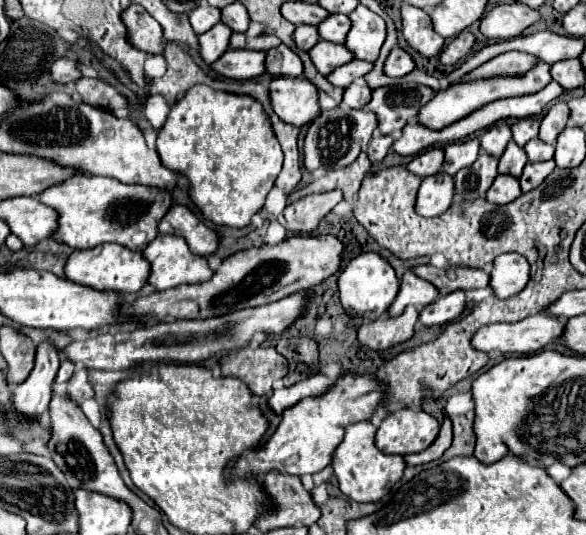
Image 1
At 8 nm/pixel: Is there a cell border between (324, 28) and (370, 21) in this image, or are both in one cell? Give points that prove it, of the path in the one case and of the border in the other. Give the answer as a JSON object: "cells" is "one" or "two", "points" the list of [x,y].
{"cells":"two","points":[[344,43],[347,38],[347,33],[350,31],[351,28],[351,20],[348,15],[348,12]]}

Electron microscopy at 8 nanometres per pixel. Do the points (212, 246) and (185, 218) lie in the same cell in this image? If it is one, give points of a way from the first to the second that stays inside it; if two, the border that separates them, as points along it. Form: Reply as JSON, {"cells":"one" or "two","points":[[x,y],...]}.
{"cells":"one","points":[[191,236]]}

